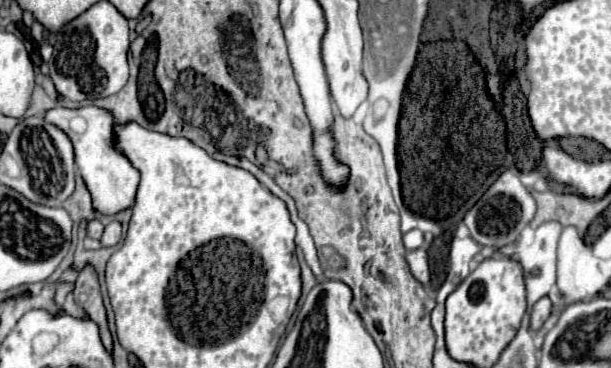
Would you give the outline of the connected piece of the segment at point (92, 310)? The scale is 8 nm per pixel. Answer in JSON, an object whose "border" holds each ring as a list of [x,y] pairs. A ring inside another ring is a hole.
{"border":[[[88,264],[80,270],[78,280],[74,284],[74,300],[88,312],[90,320],[94,320],[100,326],[100,336],[106,346],[106,350],[112,350],[112,336],[108,330],[108,320],[106,320],[106,310],[102,306],[102,294],[100,294],[100,284],[98,284],[98,274],[96,270]]]}

